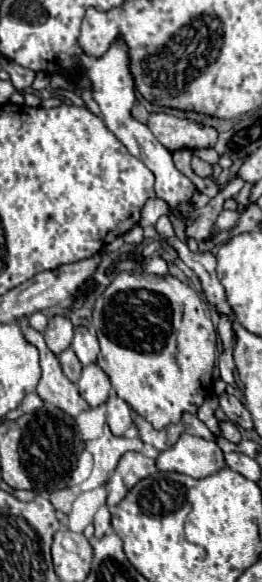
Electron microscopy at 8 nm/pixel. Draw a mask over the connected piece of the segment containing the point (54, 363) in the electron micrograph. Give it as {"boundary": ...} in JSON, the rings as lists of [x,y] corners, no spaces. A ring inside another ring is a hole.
{"boundary":[[[20,319],[20,329],[24,331],[24,337],[28,343],[32,343],[38,353],[40,353],[40,367],[42,367],[42,377],[36,385],[36,393],[46,401],[52,403],[54,407],[62,409],[64,413],[76,417],[80,411],[88,409],[88,403],[80,397],[76,385],[62,373],[58,357],[46,347],[44,335],[38,333],[28,325],[28,319]]]}

